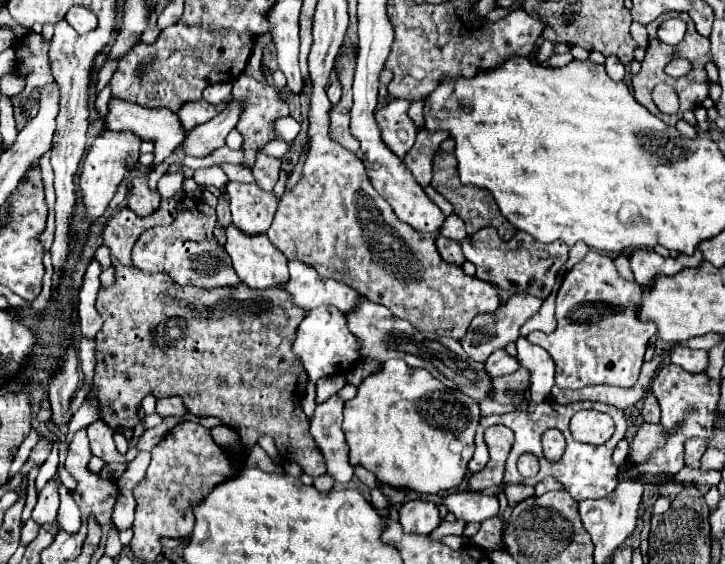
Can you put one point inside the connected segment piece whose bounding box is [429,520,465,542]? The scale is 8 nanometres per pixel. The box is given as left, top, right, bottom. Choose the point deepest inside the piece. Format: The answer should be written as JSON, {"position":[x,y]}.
{"position":[445,528]}

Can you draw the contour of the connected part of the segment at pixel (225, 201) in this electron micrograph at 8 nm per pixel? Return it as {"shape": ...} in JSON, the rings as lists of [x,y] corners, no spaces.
{"shape":[[[223,188],[221,196],[219,196],[219,204],[217,204],[217,218],[219,218],[219,224],[221,224],[223,228],[227,228],[229,222],[231,222],[229,202],[231,202],[231,200],[229,200],[229,192],[227,192],[227,188]]]}

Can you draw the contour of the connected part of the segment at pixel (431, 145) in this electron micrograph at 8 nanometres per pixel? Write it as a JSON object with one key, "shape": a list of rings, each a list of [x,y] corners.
{"shape":[[[419,130],[413,148],[405,154],[403,162],[413,172],[415,180],[425,188],[431,184],[431,160],[439,144],[447,138],[447,132]]]}

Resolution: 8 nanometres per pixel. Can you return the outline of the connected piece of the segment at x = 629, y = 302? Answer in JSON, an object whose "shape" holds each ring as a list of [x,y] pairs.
{"shape":[[[589,250],[587,256],[567,272],[557,292],[557,328],[551,334],[537,330],[527,336],[531,344],[545,348],[555,360],[555,384],[559,388],[577,390],[589,384],[629,388],[637,382],[647,342],[655,334],[653,324],[641,324],[633,316],[637,292],[641,292],[639,284],[623,280],[613,260],[601,252]]]}

